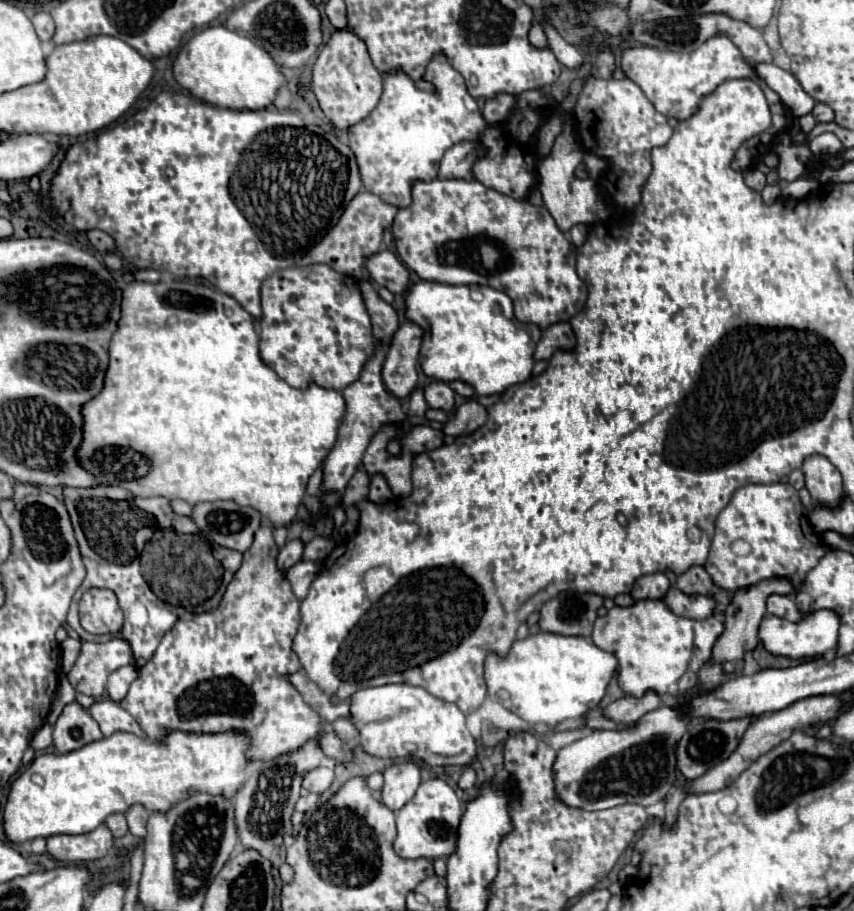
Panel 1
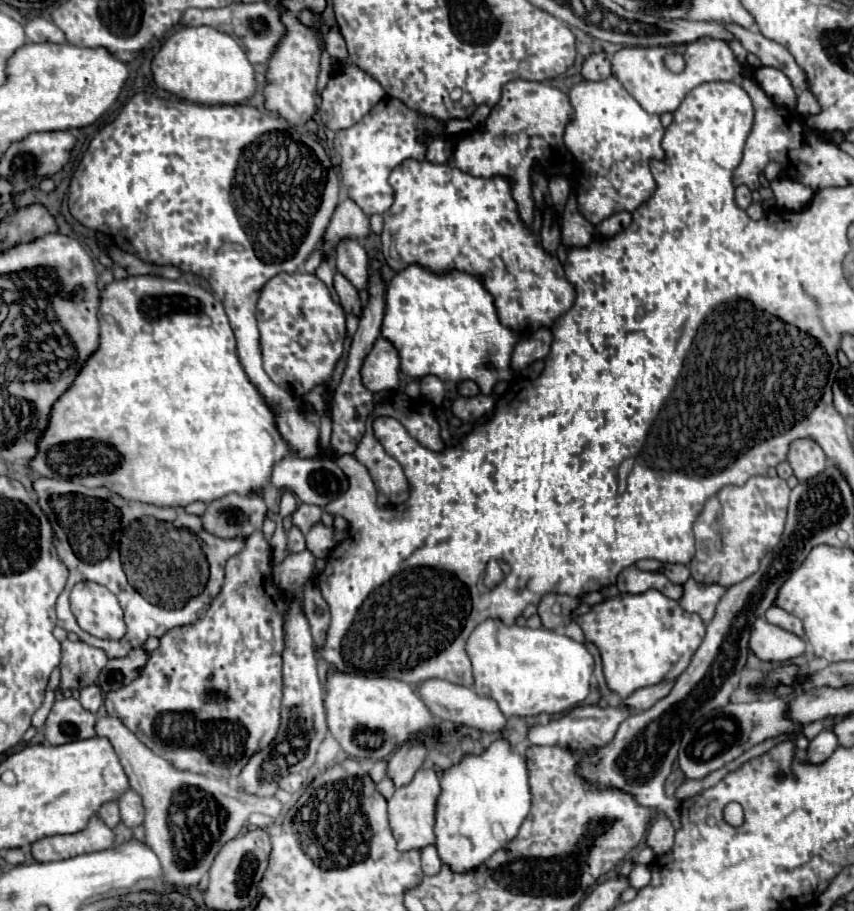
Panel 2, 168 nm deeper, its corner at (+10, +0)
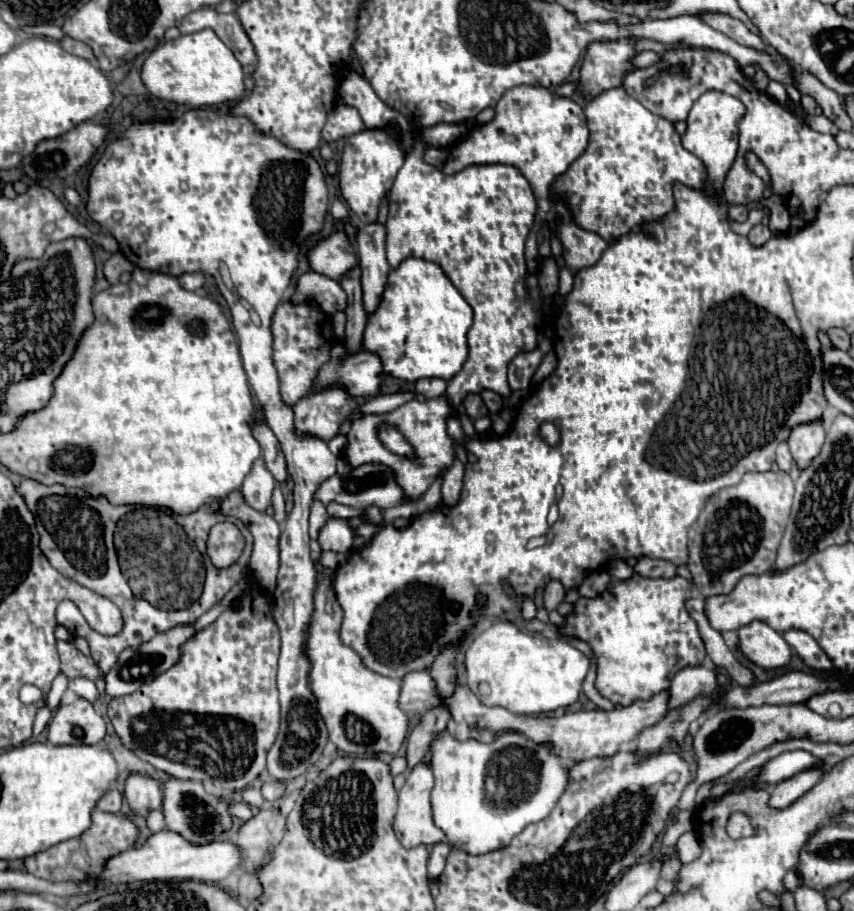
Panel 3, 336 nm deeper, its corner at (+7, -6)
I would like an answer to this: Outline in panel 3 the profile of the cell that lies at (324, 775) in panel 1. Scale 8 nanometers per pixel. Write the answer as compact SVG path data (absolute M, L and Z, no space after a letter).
M272 781L272 783L268 783L268 785L264 787L264 799L268 799L268 801L280 799L280 797L284 795L284 791L286 791L284 783L280 783L280 781Z

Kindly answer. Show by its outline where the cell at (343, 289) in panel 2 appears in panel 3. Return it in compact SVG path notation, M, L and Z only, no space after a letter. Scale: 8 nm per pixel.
M314 271L304 273L298 279L298 287L292 295L294 303L302 303L306 299L314 299L326 315L344 311L348 305L348 301L346 301L348 297L344 295L344 289L340 287L340 283L334 279L328 279L326 275L314 273Z

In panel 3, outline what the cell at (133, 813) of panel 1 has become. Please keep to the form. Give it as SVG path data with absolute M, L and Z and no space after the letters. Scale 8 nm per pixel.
M132 773L126 779L126 791L124 797L132 809L132 813L140 817L148 817L150 811L160 809L162 805L162 791L158 781L154 781L148 775L142 773Z

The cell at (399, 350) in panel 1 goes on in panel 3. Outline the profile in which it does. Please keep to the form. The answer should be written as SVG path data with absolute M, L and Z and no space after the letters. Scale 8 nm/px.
M344 345L332 349L332 359L320 369L312 391L342 385L352 397L374 397L382 385L382 361L376 353L360 349L356 355L340 359L344 355Z

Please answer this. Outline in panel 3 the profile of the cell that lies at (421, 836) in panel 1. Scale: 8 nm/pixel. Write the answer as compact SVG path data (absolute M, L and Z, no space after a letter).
M418 763L408 773L404 787L398 791L398 811L396 811L396 817L394 817L394 831L396 831L396 837L400 839L400 843L406 849L412 849L412 847L418 847L418 845L432 847L432 845L444 841L444 833L432 821L432 807L430 807L432 787L434 787L434 777L432 777L430 767L426 767L426 763Z

